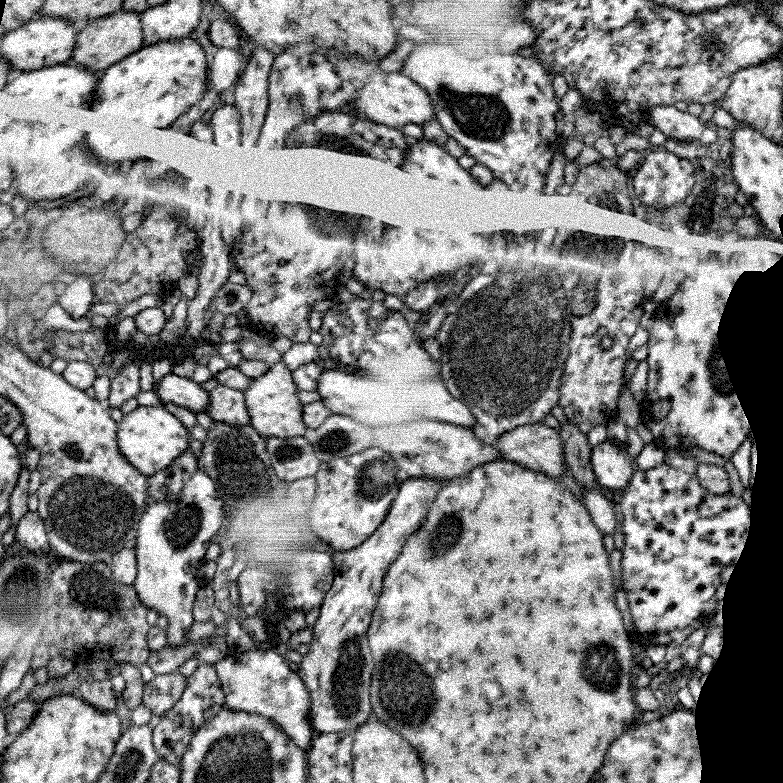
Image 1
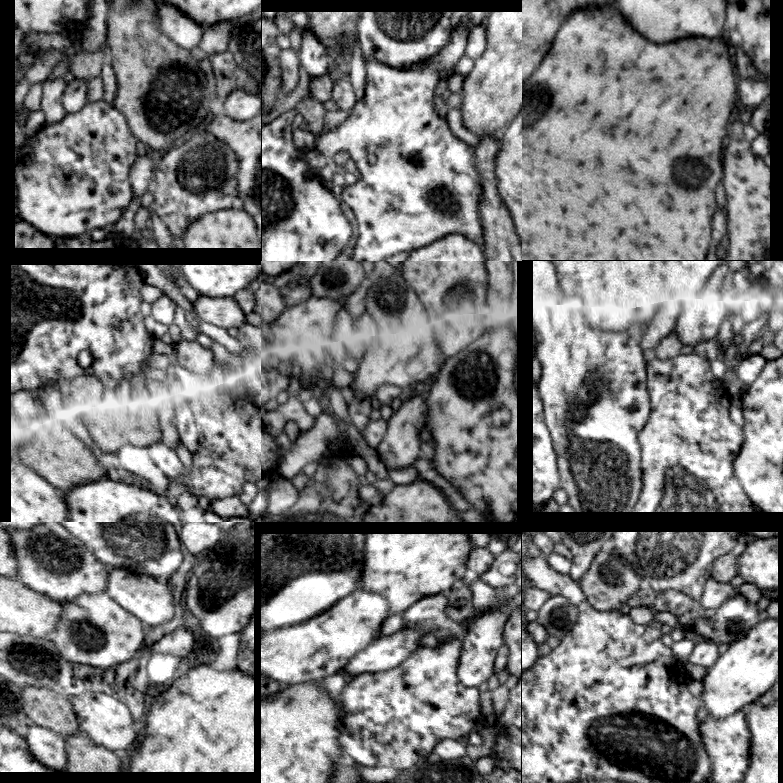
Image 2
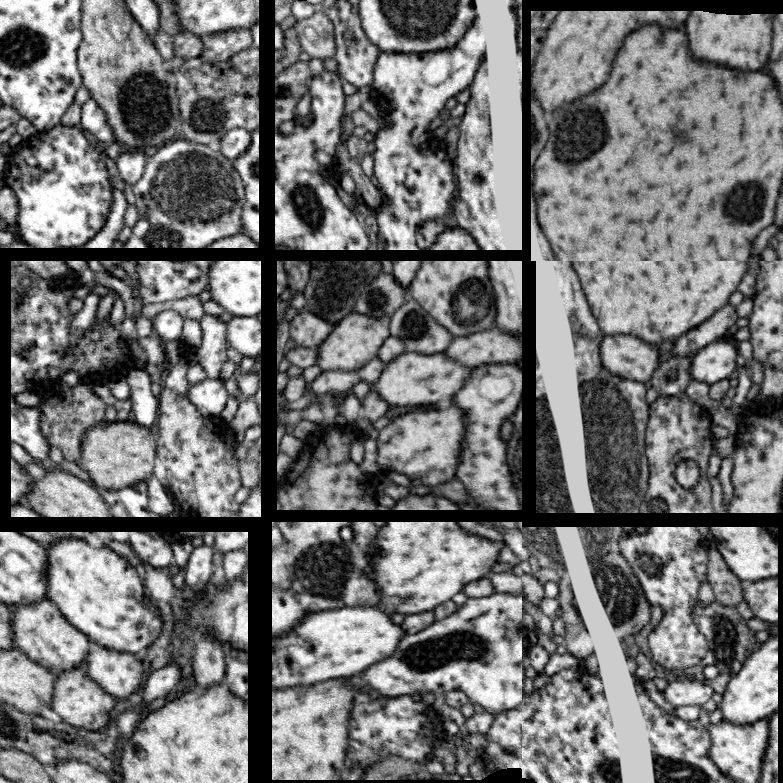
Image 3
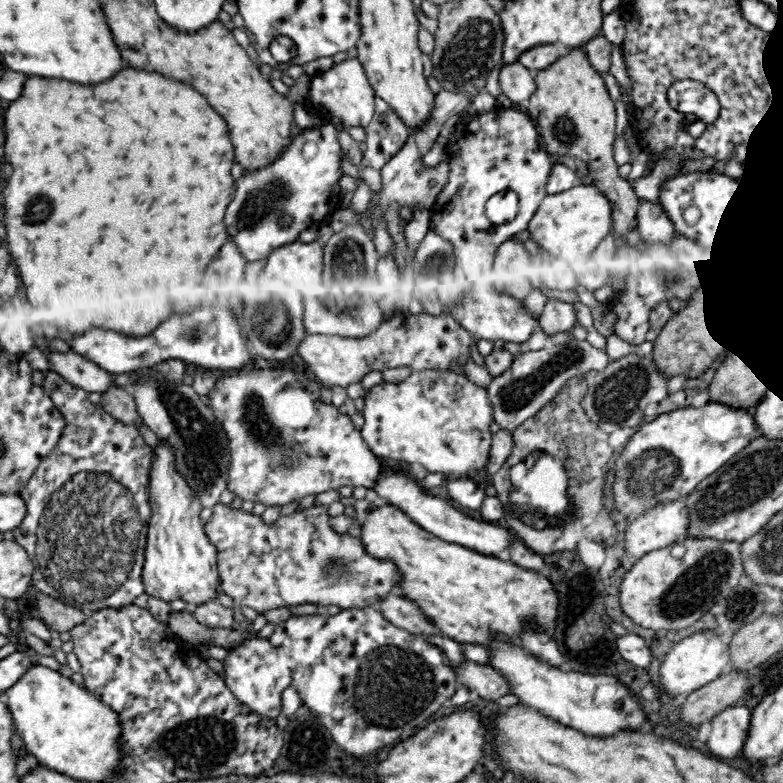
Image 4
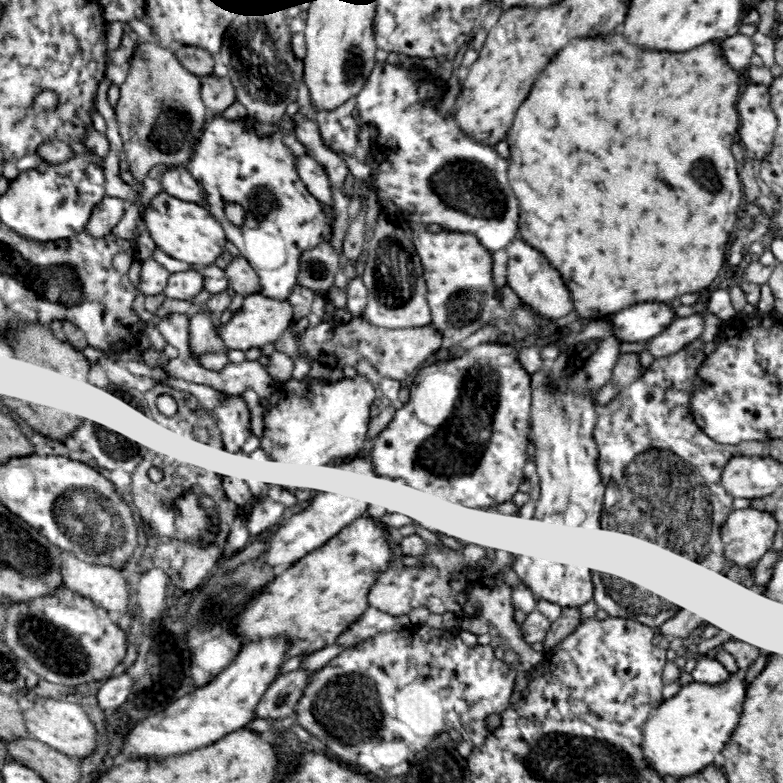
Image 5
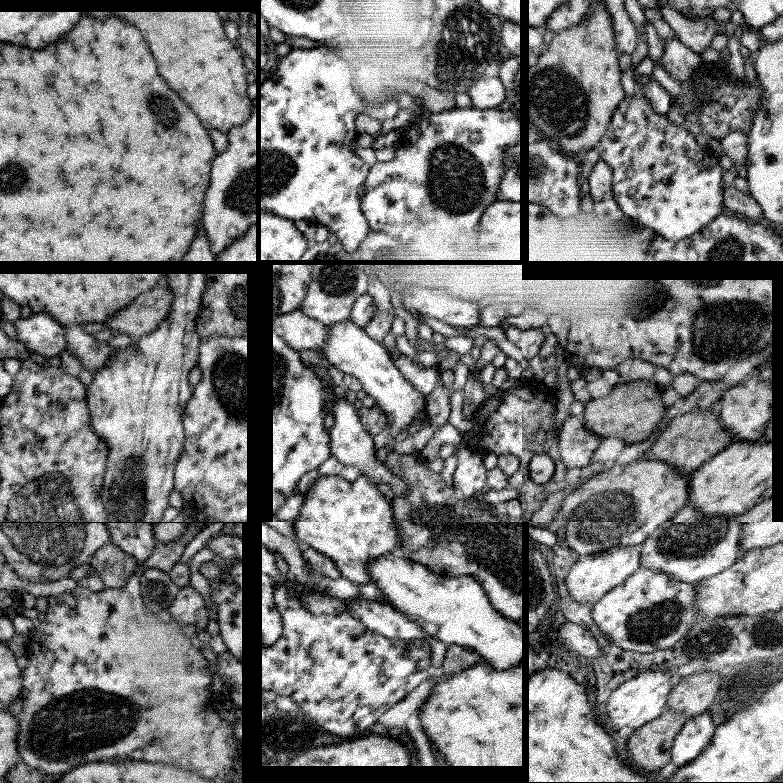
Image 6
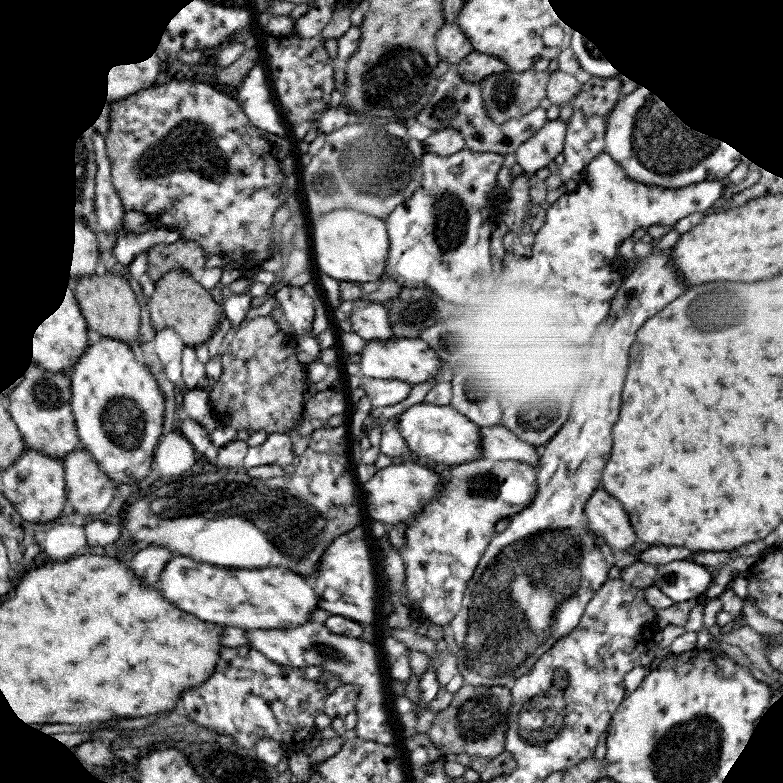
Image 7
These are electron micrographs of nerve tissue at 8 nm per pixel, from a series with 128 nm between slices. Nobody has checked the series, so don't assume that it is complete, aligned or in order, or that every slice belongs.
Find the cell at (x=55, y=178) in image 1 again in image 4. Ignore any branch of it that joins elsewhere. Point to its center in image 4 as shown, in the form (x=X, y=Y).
(x=742, y=379)

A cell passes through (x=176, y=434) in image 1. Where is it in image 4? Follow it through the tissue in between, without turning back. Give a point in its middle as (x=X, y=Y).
(x=570, y=224)

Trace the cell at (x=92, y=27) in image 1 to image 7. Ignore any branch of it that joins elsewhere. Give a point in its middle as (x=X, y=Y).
(x=39, y=404)

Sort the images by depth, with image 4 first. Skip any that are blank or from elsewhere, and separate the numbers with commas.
4, 5, 6, 2, 7, 3, 1

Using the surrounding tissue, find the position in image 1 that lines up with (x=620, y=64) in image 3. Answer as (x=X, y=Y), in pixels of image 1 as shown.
(x=430, y=764)

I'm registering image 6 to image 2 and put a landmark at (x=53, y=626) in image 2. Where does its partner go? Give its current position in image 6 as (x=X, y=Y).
(x=681, y=616)

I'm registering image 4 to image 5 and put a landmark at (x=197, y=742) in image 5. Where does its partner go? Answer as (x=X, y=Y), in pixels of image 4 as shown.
(x=548, y=705)

